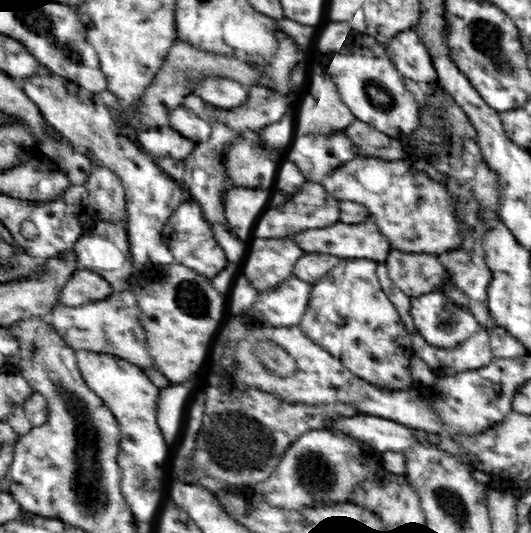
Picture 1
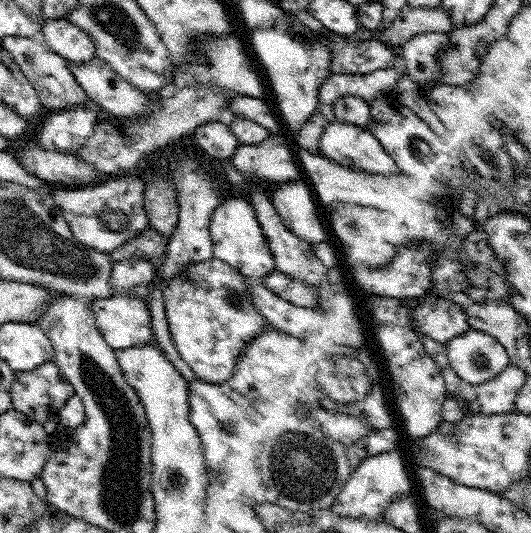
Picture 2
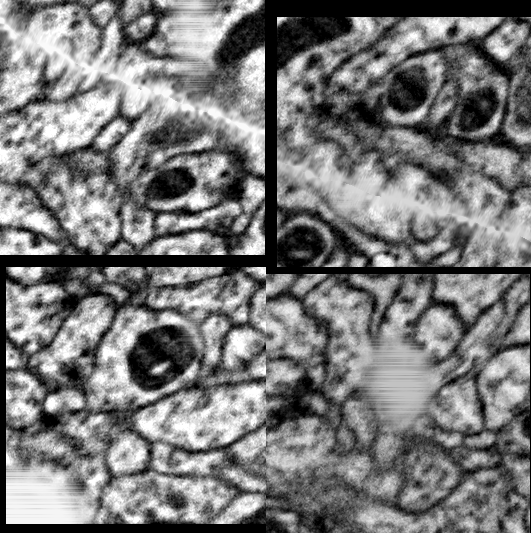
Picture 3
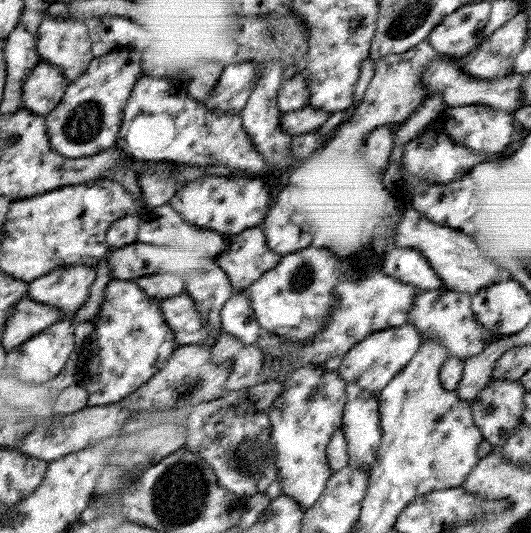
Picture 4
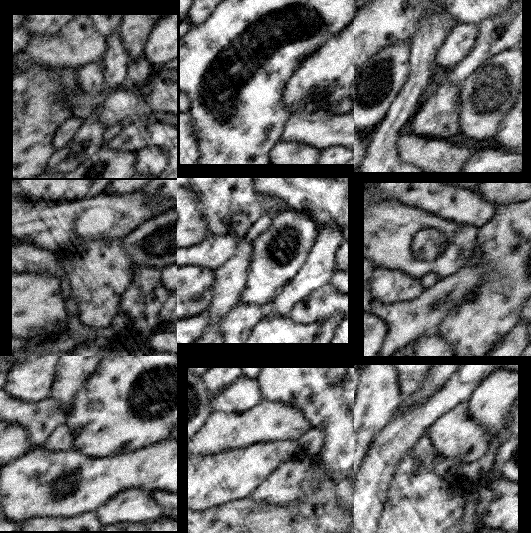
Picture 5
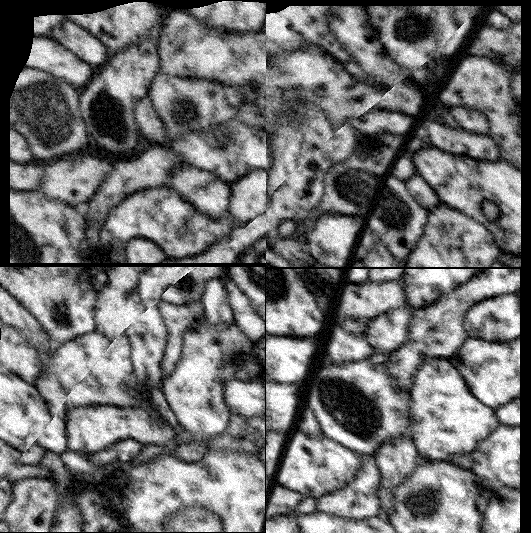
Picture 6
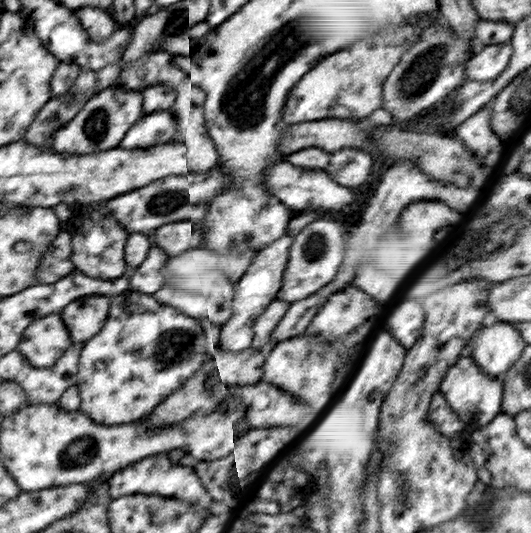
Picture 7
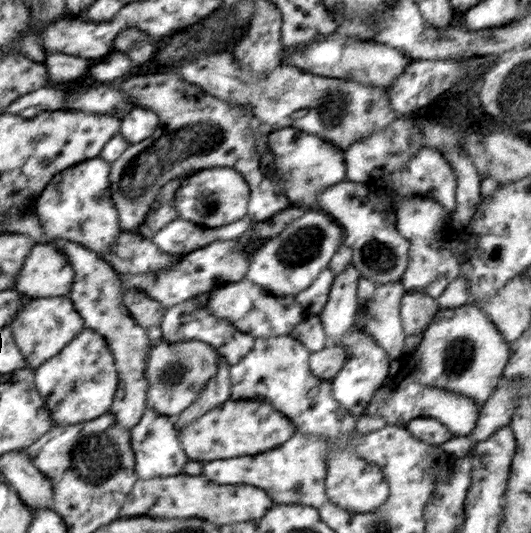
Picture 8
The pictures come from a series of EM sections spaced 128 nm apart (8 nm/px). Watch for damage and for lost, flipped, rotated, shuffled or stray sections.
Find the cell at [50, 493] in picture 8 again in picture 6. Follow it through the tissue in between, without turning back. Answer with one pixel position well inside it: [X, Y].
[513, 511]

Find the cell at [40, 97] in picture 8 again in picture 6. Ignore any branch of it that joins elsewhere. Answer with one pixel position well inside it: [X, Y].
[456, 142]

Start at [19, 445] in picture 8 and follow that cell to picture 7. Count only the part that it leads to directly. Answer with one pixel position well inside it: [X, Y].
[3, 397]

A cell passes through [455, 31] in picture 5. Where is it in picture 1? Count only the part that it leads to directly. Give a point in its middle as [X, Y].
[7, 53]

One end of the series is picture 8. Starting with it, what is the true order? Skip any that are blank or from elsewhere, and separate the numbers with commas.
8, 6, 3, 5, 7, 2, 1, 4

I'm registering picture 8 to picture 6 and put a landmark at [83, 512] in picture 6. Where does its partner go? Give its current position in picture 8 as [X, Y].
[463, 491]

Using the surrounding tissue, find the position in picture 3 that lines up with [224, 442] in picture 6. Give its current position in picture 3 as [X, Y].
[321, 415]

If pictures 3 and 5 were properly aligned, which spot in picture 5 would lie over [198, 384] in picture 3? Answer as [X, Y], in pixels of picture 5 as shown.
[205, 441]

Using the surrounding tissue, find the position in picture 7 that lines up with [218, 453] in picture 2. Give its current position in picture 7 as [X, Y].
[313, 455]

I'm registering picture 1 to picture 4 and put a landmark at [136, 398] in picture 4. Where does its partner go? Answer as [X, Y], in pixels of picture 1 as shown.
[351, 377]

